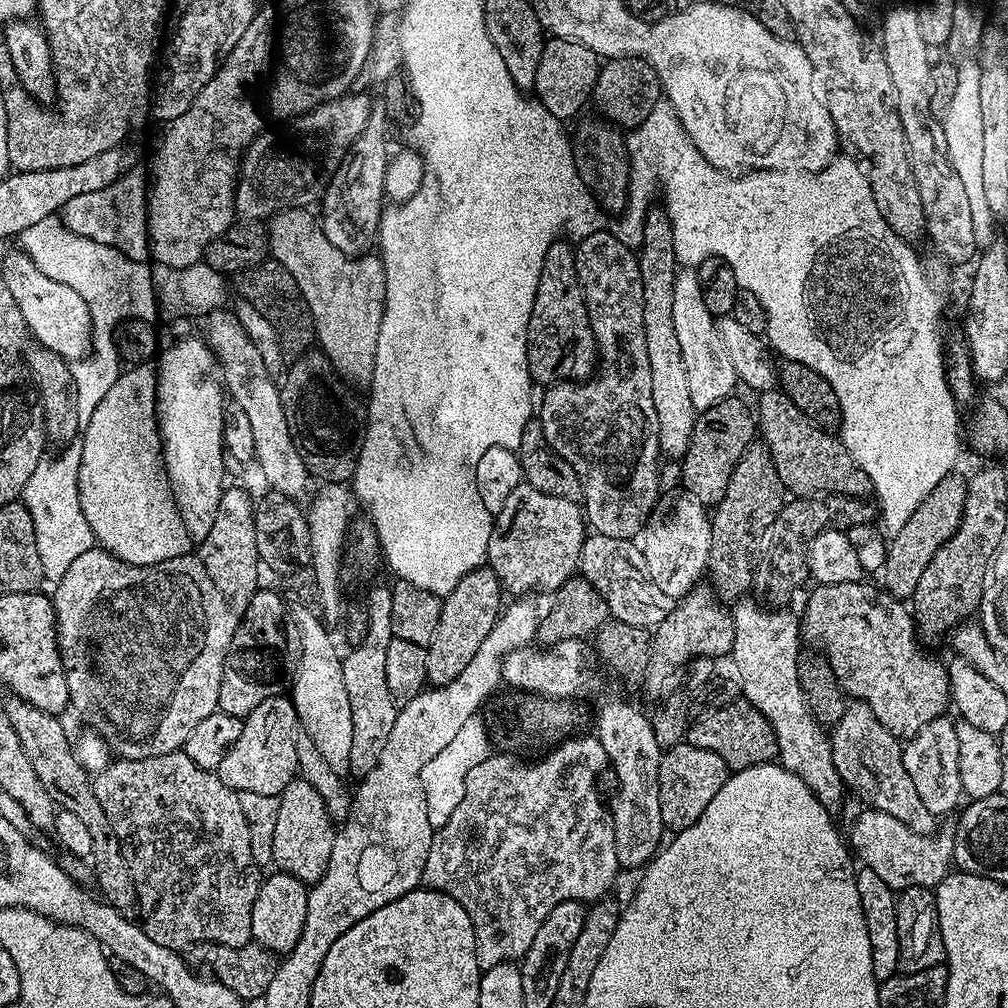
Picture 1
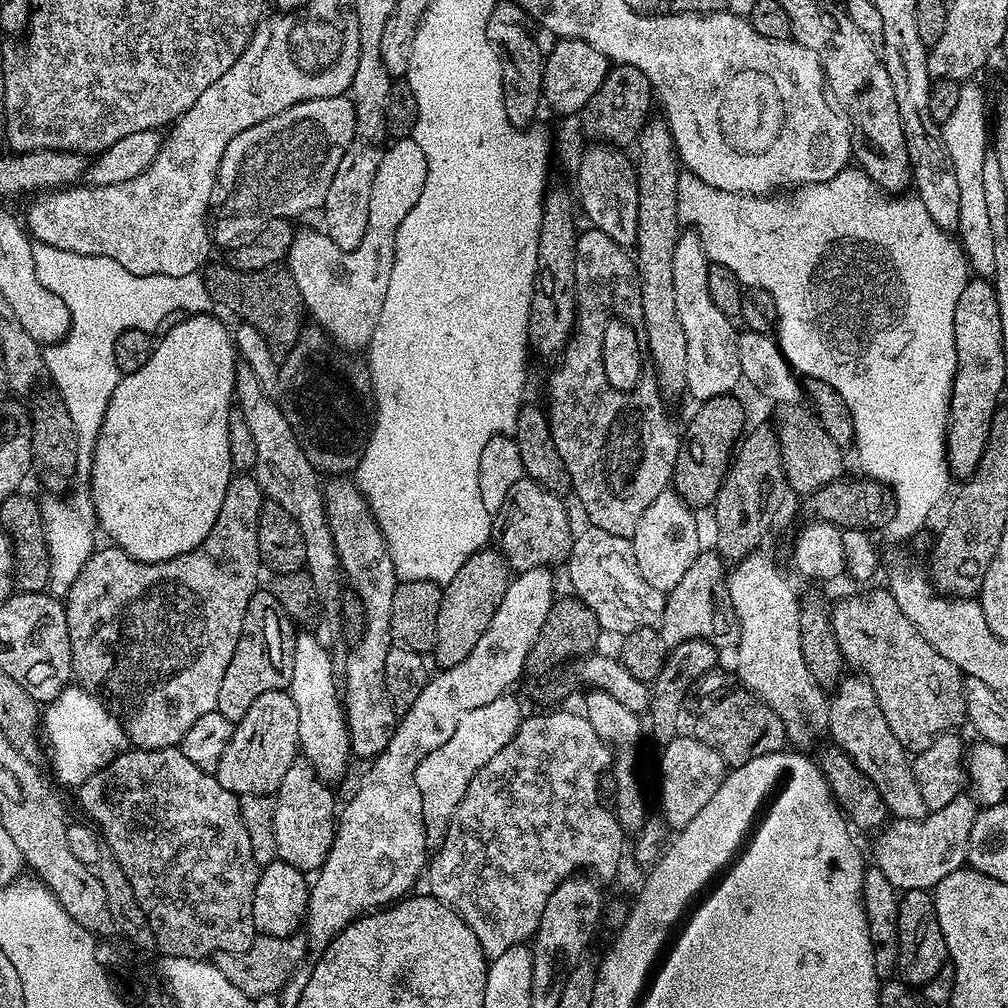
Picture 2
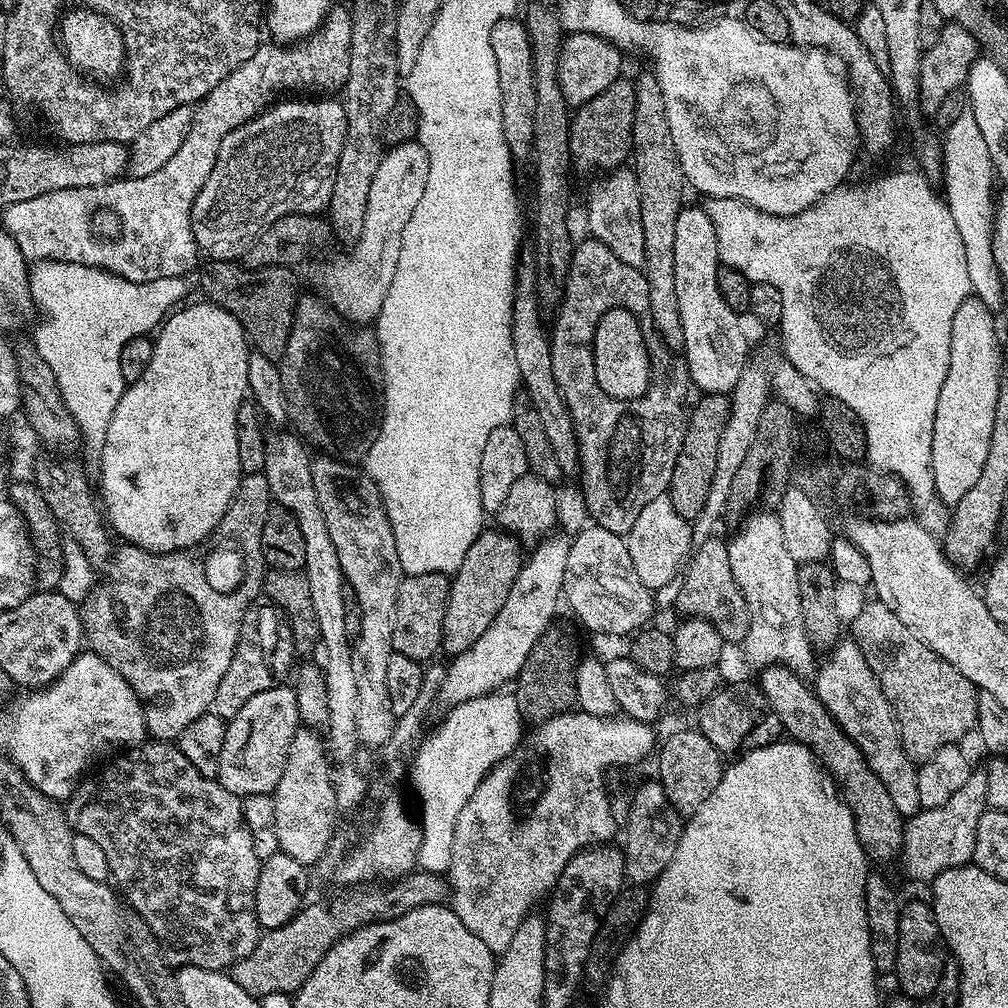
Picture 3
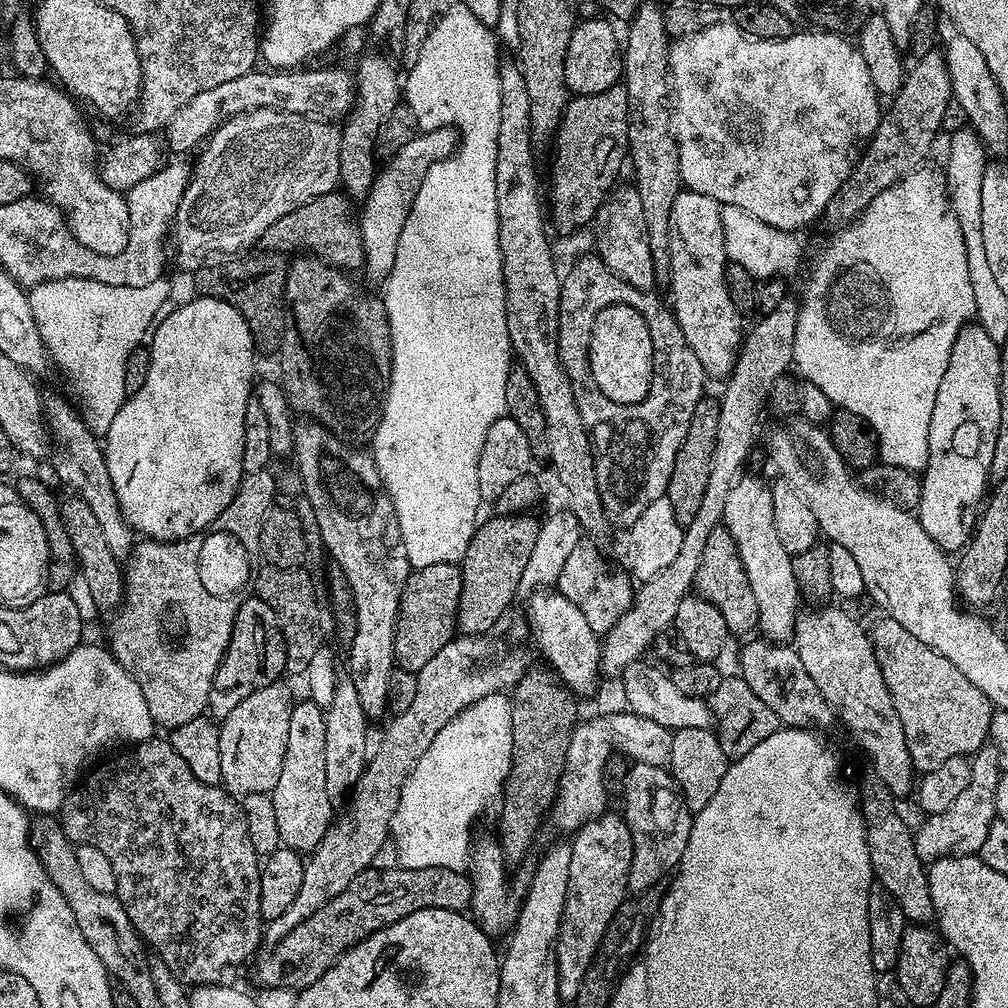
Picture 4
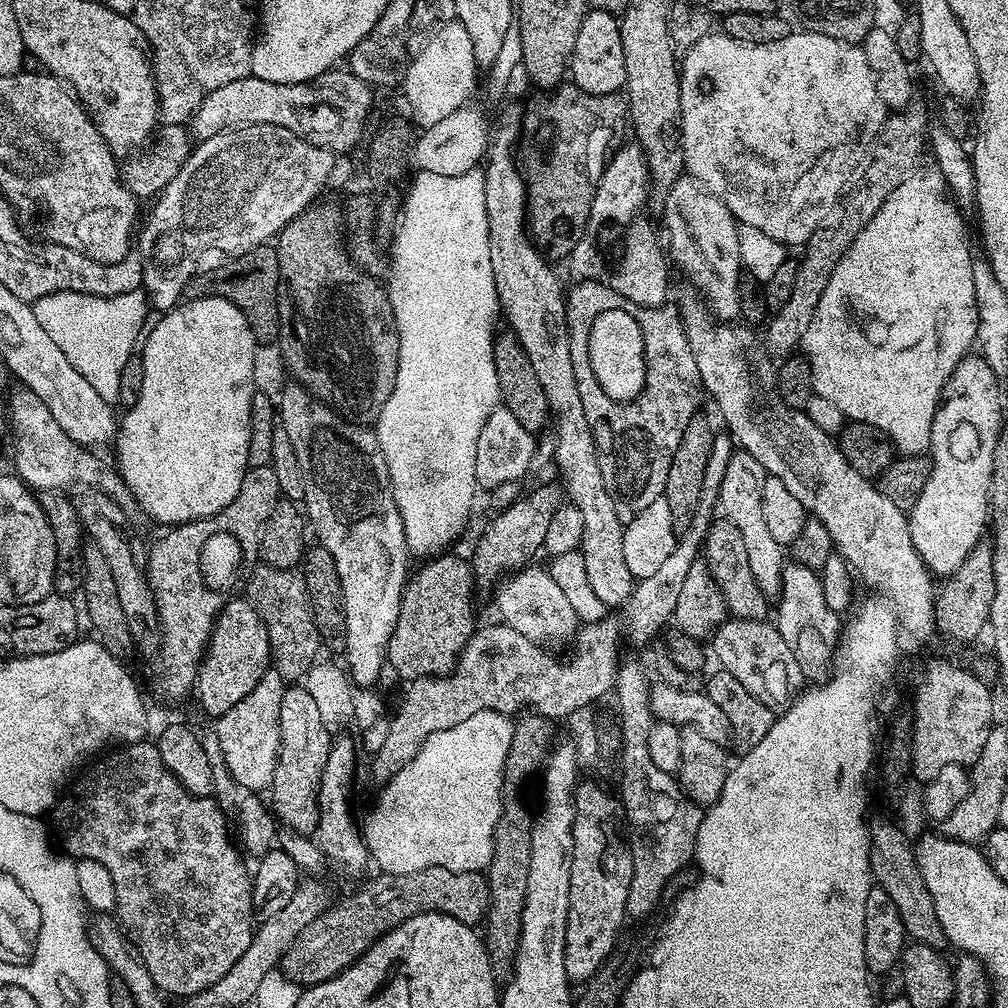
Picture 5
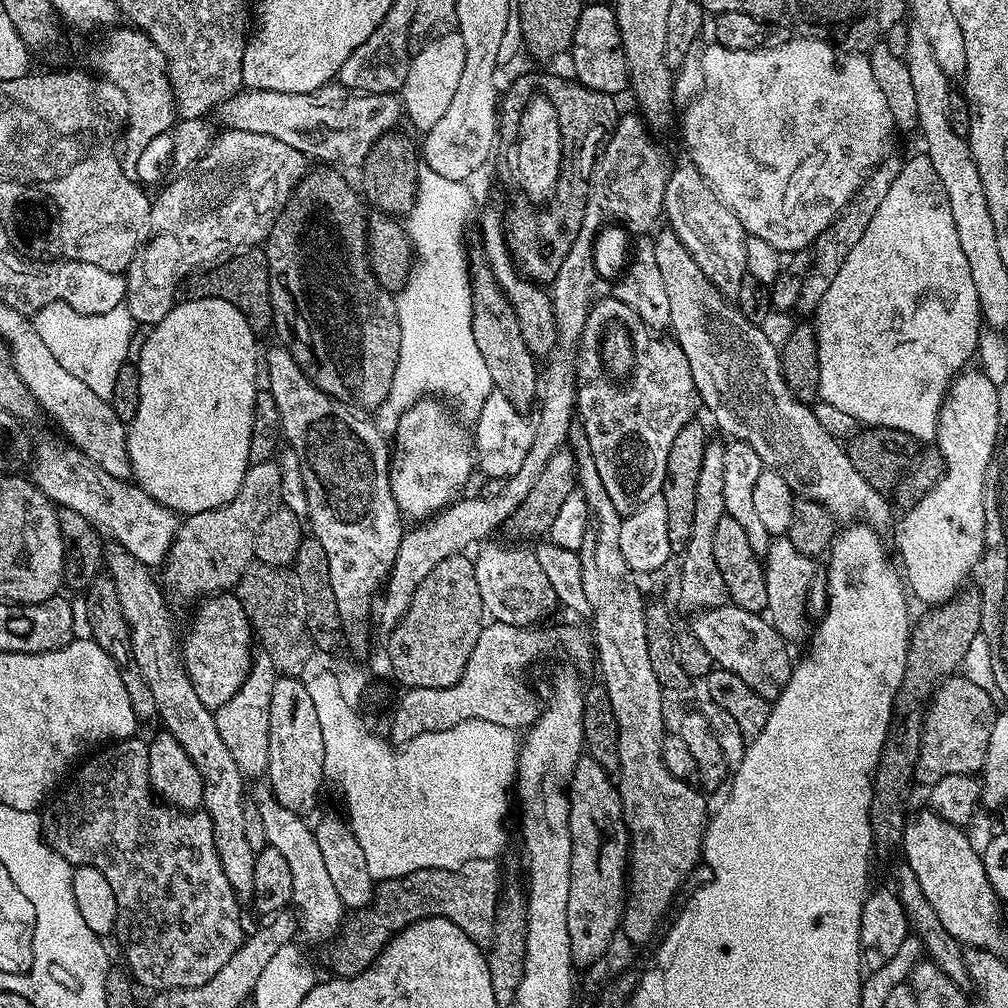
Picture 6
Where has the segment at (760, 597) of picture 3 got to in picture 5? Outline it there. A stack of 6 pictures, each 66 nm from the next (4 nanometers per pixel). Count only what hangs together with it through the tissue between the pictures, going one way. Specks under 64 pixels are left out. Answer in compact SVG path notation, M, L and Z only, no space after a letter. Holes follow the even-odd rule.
M743 450L733 451L730 462L726 464L726 475L722 478L718 508L726 519L734 522L738 530L742 530L750 570L754 570L758 586L762 586L762 590L769 598L776 598L779 597L782 586L786 552L781 544L774 542L766 526L766 517L762 514L762 486L766 486L768 475L768 471L762 466L762 462L758 462L758 458L754 458L754 454Z

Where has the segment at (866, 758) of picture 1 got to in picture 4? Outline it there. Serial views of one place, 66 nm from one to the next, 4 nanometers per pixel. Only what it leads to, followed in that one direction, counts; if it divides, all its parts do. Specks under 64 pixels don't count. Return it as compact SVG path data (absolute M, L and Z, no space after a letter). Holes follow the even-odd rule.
M816 606L813 612L801 611L796 618L796 630L794 633L794 647L796 653L802 658L802 666L806 666L806 674L814 678L814 686L826 698L826 702L832 707L833 713L848 727L848 732L860 743L862 751L868 755L871 771L886 782L892 795L897 798L911 797L914 792L914 769L910 750L906 746L906 734L902 730L902 722L898 718L898 710L894 710L894 698L882 678L882 670L876 661L876 655L872 649L872 642L867 631L864 632L852 621L848 612L840 608L824 608L828 606Z

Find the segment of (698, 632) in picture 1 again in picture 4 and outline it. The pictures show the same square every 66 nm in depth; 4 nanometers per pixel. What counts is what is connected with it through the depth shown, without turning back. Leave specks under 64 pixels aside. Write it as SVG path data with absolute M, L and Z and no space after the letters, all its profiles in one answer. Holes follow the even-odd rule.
M721 526L710 530L706 537L706 546L702 549L702 566L698 566L694 588L699 596L718 606L722 618L726 618L729 633L736 635L737 632L747 637L747 632L757 627L758 602L754 599L754 590L750 590L750 578L746 578L738 546L734 546L734 538L728 528Z

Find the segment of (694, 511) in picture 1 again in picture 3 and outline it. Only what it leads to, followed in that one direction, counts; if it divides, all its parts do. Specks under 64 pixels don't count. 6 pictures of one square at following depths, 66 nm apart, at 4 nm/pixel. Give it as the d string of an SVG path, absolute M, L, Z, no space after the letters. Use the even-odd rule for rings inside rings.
M667 494L654 498L654 502L644 507L632 529L626 533L626 541L635 573L642 578L643 586L651 590L673 583L681 575L694 548L692 524L674 510L674 502Z

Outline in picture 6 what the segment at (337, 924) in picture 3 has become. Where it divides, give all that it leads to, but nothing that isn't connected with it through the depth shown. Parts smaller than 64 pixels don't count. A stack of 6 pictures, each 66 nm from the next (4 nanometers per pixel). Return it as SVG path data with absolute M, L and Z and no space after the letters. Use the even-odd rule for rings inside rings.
M471 860L460 868L414 870L414 874L402 878L379 881L372 894L372 905L353 911L331 945L335 975L347 978L366 971L403 928L435 916L454 922L474 943L487 945L494 934L494 914L502 891L498 865L496 860Z

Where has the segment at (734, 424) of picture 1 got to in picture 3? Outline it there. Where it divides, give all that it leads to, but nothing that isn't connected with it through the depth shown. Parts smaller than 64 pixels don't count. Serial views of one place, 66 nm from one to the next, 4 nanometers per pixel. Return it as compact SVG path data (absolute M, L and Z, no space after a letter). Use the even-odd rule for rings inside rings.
M710 392L699 397L696 405L691 405L684 425L682 450L678 450L678 462L674 462L674 474L668 483L667 496L674 502L674 510L682 514L689 522L695 521L702 506L706 506L706 494L710 494L710 482L714 479L714 466L718 463L718 444L722 442L722 432L726 430L726 422L730 418L731 399L719 392Z

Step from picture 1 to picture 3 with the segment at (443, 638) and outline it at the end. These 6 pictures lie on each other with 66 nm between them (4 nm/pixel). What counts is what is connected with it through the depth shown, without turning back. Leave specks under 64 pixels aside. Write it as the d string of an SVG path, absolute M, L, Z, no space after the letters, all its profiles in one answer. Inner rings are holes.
M493 526L478 534L466 550L466 558L462 558L462 566L451 577L448 585L448 601L446 602L446 618L444 619L443 651L449 657L462 654L490 630L490 622L498 618L498 610L506 603L510 594L510 586L514 586L514 578L518 578L522 563L522 545L511 532Z

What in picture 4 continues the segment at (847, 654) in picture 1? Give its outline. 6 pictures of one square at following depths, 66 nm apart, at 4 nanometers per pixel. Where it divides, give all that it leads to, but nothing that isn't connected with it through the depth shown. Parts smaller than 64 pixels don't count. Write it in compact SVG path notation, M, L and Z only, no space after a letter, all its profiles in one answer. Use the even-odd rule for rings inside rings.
M883 619L870 628L870 639L906 734L913 769L923 774L938 770L949 758L971 757L989 739L992 703L954 662L950 662L950 658L942 658L942 654L930 646L918 642L918 638L914 638L910 630L898 626L896 620Z

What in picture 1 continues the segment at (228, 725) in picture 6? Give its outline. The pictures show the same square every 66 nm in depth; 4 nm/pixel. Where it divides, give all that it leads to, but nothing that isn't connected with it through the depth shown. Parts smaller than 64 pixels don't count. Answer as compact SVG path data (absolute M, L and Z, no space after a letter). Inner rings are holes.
M287 695L266 698L266 702L258 702L250 714L243 717L242 734L238 734L238 742L230 746L226 758L222 758L218 775L220 781L230 786L235 792L253 792L254 794L270 794L279 796L286 790L290 781L297 779L300 759L298 758L298 738L300 737L300 719L296 708Z

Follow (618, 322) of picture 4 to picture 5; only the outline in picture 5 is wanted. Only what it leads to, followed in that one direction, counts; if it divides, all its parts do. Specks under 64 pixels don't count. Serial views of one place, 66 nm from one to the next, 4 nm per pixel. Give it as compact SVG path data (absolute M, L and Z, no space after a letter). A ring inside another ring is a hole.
M625 308L606 310L591 323L590 364L598 384L612 401L628 403L640 396L645 386L645 340L640 323Z

